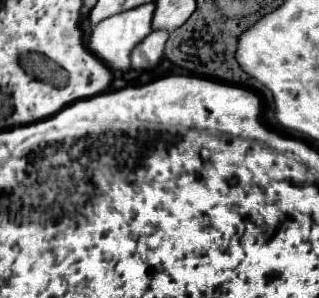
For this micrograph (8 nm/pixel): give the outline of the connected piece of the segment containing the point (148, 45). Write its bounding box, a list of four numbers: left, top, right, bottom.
[131,31,169,71]

